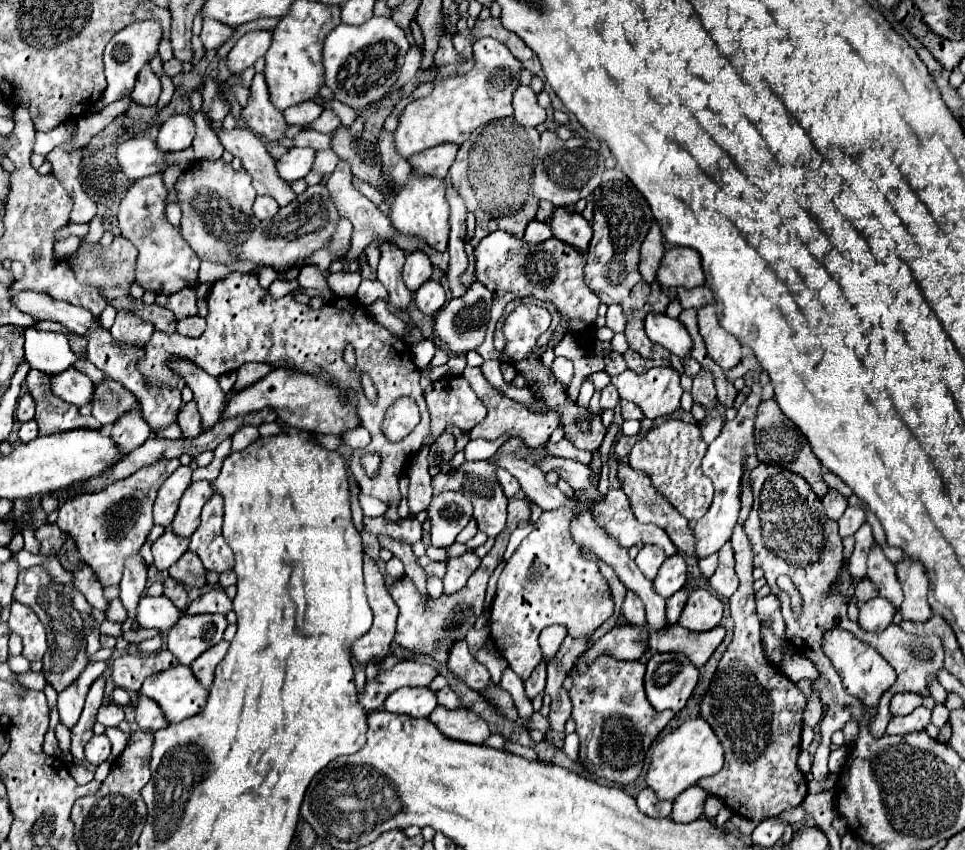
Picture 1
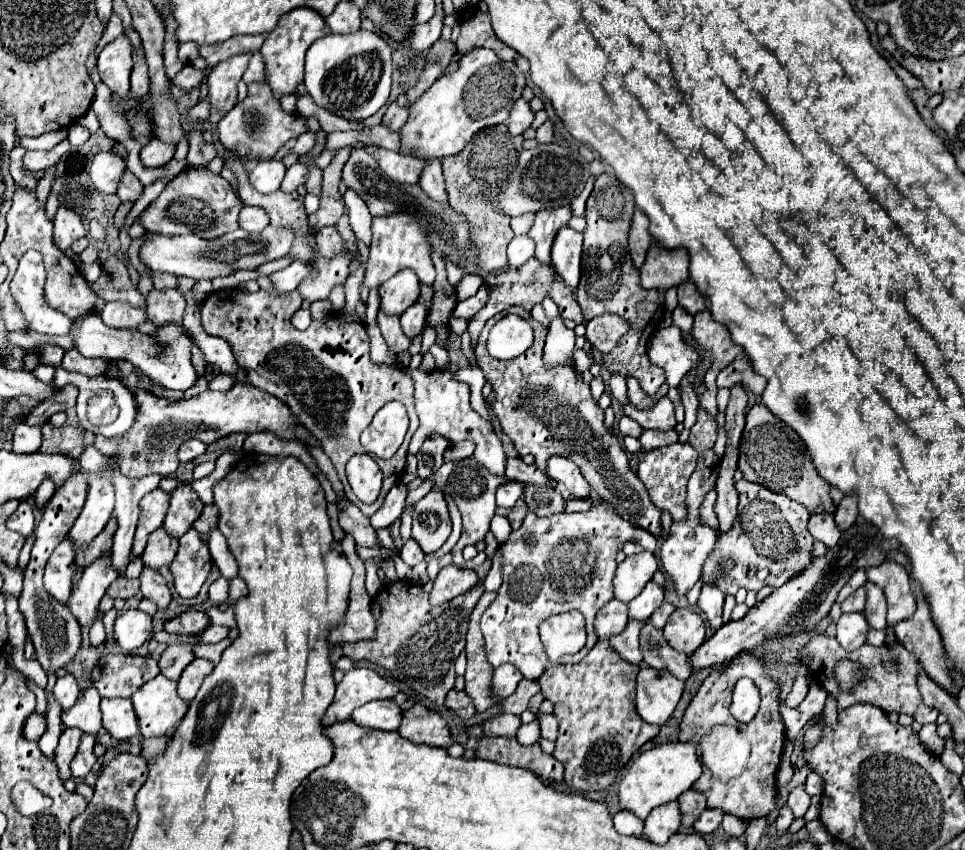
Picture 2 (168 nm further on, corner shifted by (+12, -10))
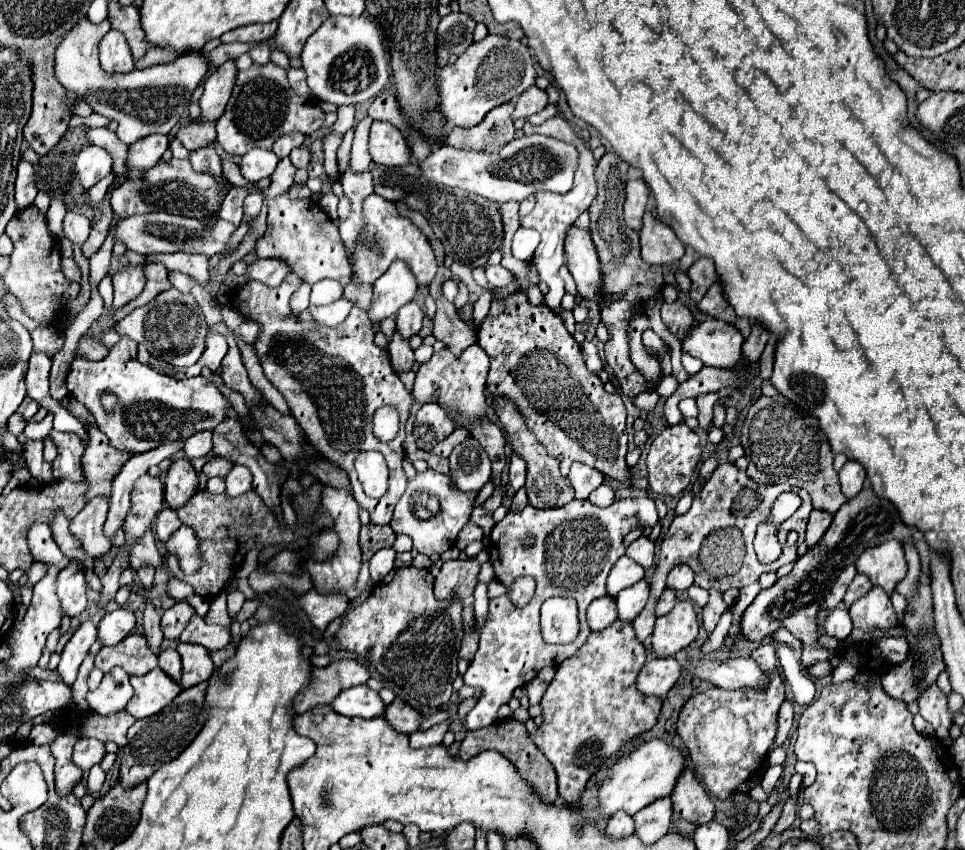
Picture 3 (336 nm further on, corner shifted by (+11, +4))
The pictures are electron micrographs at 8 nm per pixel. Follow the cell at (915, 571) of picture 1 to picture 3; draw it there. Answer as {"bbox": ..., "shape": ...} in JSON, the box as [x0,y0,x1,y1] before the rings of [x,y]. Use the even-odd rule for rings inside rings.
{"bbox":[855,540,907,594],"shape":[[[887,540],[877,548],[867,548],[855,562],[859,574],[865,574],[873,586],[881,586],[887,594],[891,594],[907,572],[905,556],[901,542]]]}

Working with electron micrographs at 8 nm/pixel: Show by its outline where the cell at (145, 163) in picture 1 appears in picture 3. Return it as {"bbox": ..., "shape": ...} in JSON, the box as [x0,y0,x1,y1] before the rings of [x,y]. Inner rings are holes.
{"bbox":[75,146,111,190],"shape":[[[85,146],[75,156],[75,172],[79,176],[79,182],[85,190],[95,186],[101,178],[105,178],[111,172],[111,156],[103,148],[97,146]]]}

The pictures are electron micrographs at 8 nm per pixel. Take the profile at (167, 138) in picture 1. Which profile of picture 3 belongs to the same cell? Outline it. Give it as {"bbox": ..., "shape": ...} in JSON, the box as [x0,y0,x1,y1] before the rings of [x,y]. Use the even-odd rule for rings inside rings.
{"bbox":[127,134,169,170],"shape":[[[153,134],[153,136],[137,140],[135,144],[129,146],[127,170],[149,170],[149,168],[153,168],[161,160],[167,146],[169,146],[169,140],[163,134]]]}

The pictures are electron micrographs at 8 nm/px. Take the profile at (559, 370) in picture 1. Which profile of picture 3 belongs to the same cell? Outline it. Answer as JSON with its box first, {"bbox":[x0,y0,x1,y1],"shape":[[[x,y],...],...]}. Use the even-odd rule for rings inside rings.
{"bbox":[521,116,597,314],"shape":[[[555,116],[555,118],[549,118],[547,122],[543,122],[541,126],[533,126],[529,122],[525,122],[523,126],[523,132],[525,134],[545,134],[545,136],[551,136],[551,138],[557,138],[557,140],[563,140],[567,144],[575,144],[577,152],[579,152],[579,166],[577,166],[577,172],[575,172],[575,182],[573,182],[573,188],[567,192],[567,194],[555,194],[555,192],[537,192],[537,204],[535,208],[525,216],[521,218],[521,226],[525,228],[533,228],[541,234],[541,242],[533,254],[533,262],[537,266],[537,272],[541,276],[541,280],[545,280],[549,284],[549,292],[545,294],[545,304],[549,308],[553,308],[553,312],[561,314],[561,298],[565,294],[565,288],[563,288],[563,280],[559,278],[559,268],[565,264],[565,250],[563,250],[563,244],[565,244],[565,236],[567,236],[567,230],[573,226],[573,222],[579,218],[581,212],[589,210],[591,202],[595,200],[597,196],[597,182],[595,182],[595,176],[593,176],[593,168],[595,168],[595,158],[593,158],[593,152],[585,146],[585,142],[575,134],[575,130],[571,128],[571,124],[567,120],[563,120],[561,116]]]}

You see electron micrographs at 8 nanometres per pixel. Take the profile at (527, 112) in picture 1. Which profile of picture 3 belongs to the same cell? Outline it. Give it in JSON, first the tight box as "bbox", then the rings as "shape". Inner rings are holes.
{"bbox":[513,86,547,118],"shape":[[[531,86],[519,96],[513,118],[527,118],[535,112],[541,112],[545,106],[547,106],[547,92],[537,86]]]}

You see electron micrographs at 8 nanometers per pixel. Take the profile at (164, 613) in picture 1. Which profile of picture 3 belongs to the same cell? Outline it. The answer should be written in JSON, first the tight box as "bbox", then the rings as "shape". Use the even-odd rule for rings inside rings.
{"bbox":[97,608,135,646],"shape":[[[119,608],[119,610],[107,612],[99,622],[97,642],[101,642],[101,646],[117,646],[133,630],[135,630],[135,614]]]}

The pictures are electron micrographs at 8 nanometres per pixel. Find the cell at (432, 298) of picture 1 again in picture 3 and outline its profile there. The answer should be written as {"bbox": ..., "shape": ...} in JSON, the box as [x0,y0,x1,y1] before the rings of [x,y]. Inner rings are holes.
{"bbox":[397,302,423,340],"shape":[[[409,302],[409,304],[405,304],[405,306],[397,312],[397,332],[399,332],[405,340],[409,340],[413,334],[419,332],[421,320],[423,320],[423,310],[419,308],[417,302]]]}

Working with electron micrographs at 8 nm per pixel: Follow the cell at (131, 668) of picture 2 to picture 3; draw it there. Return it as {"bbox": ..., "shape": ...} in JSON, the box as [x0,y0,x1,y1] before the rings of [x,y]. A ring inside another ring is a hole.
{"bbox":[95,632,157,676],"shape":[[[133,632],[121,644],[113,648],[101,648],[95,656],[95,666],[101,672],[109,672],[111,668],[121,666],[129,676],[133,676],[153,670],[157,666],[157,656],[153,656],[149,650],[145,636]]]}

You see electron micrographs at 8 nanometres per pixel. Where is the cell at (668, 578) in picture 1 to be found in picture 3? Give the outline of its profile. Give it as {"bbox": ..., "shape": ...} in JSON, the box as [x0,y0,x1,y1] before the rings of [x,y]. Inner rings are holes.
{"bbox":[617,580,649,624],"shape":[[[645,580],[633,584],[631,588],[625,588],[621,594],[617,594],[617,620],[631,624],[641,610],[647,604],[647,596],[649,596],[649,584]]]}

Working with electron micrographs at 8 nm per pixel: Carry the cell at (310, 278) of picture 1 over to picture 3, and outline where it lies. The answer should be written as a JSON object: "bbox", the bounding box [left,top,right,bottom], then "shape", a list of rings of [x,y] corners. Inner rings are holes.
{"bbox":[247,260,289,286],"shape":[[[255,260],[247,264],[247,276],[249,280],[263,282],[267,286],[277,286],[285,278],[289,268],[281,264],[281,260]]]}

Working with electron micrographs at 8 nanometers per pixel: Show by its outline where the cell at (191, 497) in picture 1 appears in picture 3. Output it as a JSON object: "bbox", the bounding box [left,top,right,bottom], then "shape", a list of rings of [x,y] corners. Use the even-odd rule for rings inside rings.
{"bbox":[165,458,199,510],"shape":[[[187,458],[173,460],[165,478],[165,500],[169,508],[177,510],[181,508],[181,504],[187,504],[189,496],[197,492],[197,486],[199,486],[199,480],[191,462]]]}

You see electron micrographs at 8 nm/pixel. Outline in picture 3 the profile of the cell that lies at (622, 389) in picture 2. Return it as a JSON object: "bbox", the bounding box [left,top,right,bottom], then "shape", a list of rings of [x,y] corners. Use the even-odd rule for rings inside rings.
{"bbox":[633,392,660,413],"shape":[[[645,392],[645,393],[641,393],[639,395],[637,395],[634,399],[633,399],[633,403],[640,408],[641,410],[649,413],[650,411],[652,411],[658,400],[659,400],[660,396],[657,392]]]}

